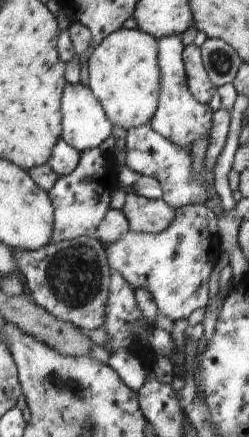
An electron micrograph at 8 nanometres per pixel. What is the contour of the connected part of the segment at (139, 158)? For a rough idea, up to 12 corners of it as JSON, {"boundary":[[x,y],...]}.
{"boundary":[[150,124],[127,132],[126,165],[173,209],[209,199],[214,171]]}

